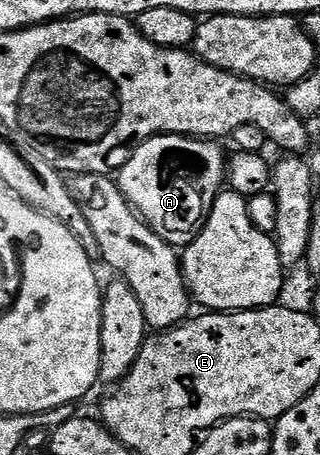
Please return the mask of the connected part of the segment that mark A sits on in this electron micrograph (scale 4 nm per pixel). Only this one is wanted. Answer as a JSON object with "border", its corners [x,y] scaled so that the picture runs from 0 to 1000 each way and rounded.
{"border":[[[481,297],[431,316],[388,347],[384,367],[366,378],[366,400],[400,446],[422,457],[447,488],[469,495],[531,543],[569,547],[600,534],[647,486],[675,433],[700,418],[709,391],[713,343],[697,341],[688,316],[669,305],[625,305],[591,297]]]}

